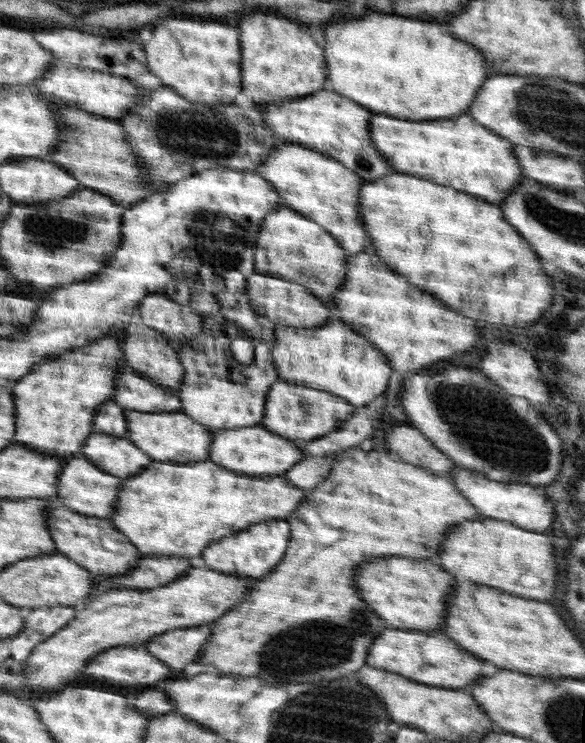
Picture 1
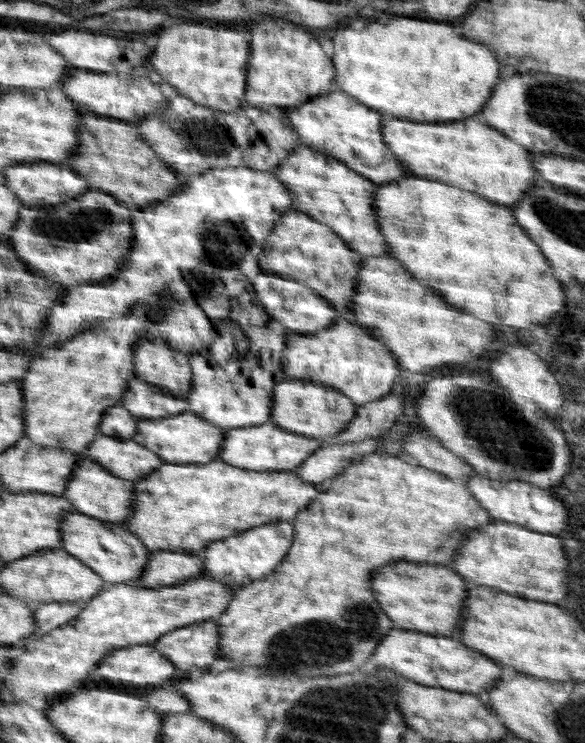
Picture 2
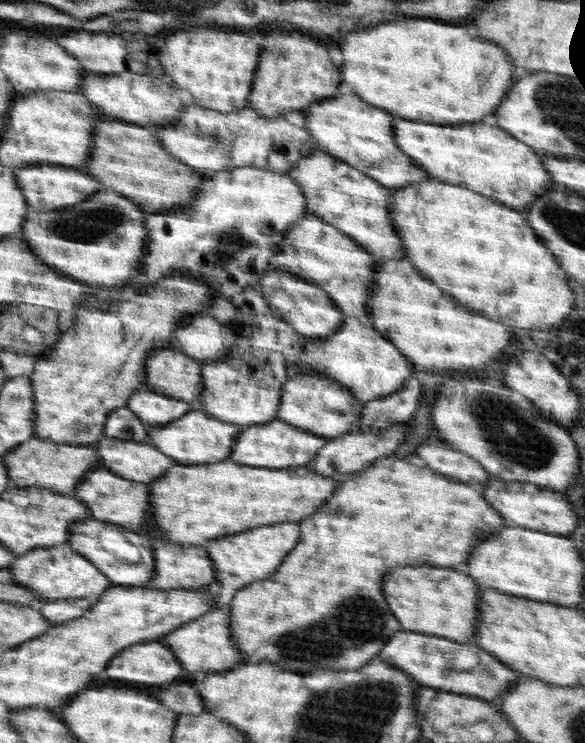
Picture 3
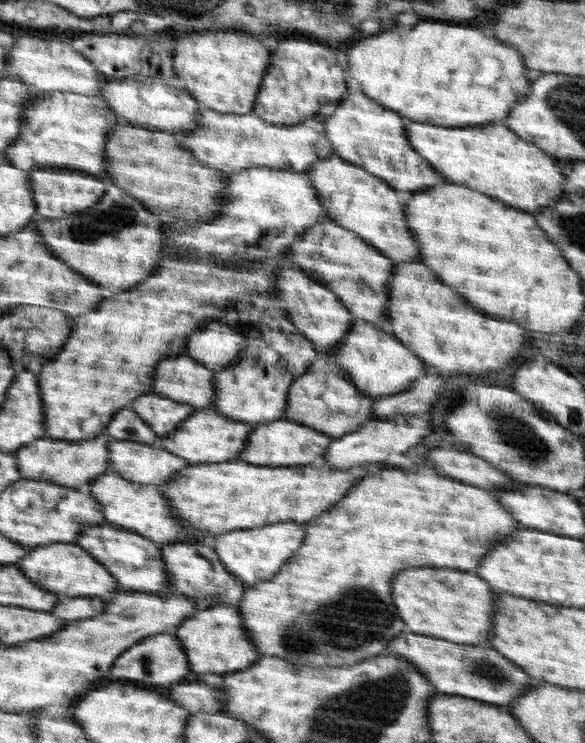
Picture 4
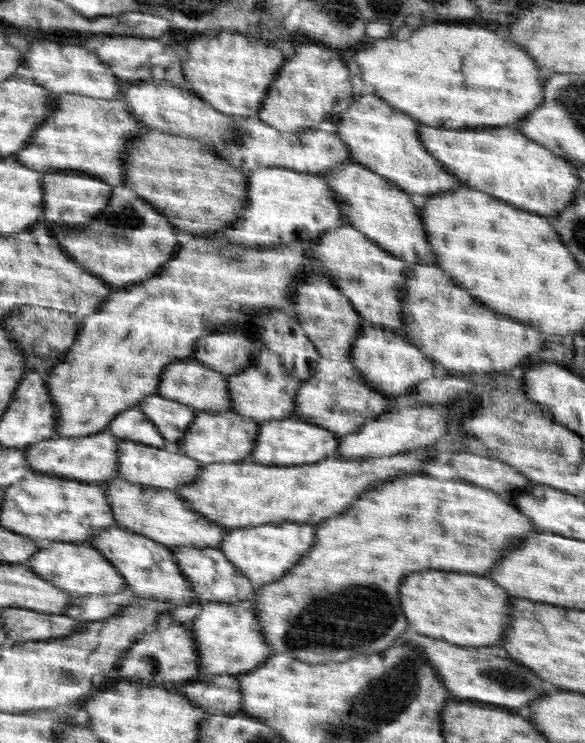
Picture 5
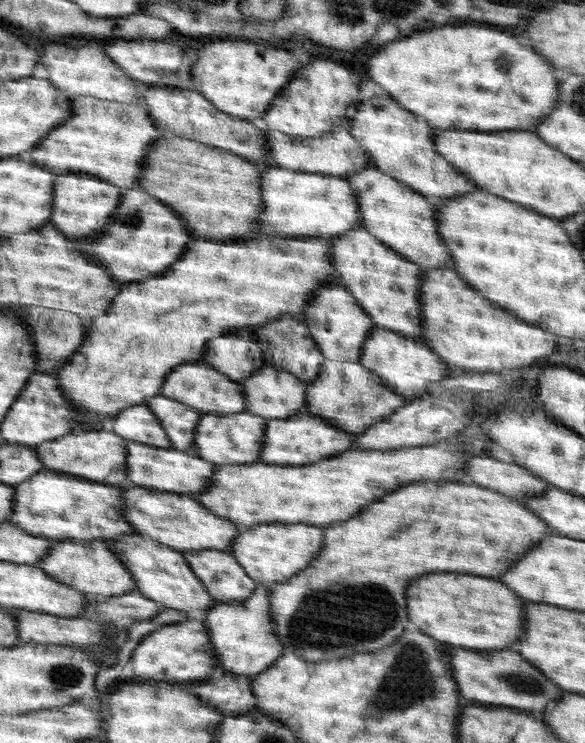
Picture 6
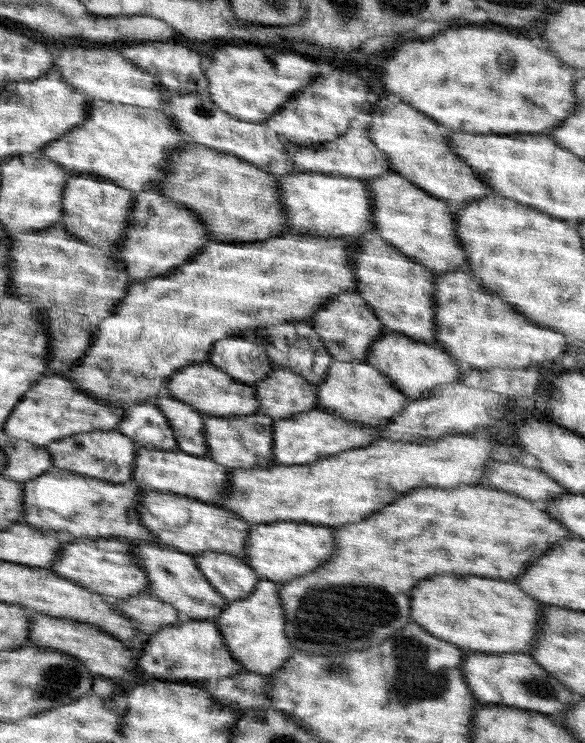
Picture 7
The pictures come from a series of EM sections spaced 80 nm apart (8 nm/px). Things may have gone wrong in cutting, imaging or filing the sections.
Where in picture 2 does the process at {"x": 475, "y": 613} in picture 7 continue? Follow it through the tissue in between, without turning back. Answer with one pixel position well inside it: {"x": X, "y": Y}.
{"x": 423, "y": 598}

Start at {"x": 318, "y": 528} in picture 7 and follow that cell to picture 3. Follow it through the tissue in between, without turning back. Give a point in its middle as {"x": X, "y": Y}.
{"x": 252, "y": 556}

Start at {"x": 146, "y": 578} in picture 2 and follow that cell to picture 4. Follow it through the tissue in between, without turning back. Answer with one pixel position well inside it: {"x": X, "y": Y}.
{"x": 195, "y": 571}

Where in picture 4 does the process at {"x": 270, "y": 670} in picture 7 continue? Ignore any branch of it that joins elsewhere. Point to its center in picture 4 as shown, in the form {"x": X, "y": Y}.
{"x": 216, "y": 642}

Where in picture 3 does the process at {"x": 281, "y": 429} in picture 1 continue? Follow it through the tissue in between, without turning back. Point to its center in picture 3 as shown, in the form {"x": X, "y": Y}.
{"x": 301, "y": 404}

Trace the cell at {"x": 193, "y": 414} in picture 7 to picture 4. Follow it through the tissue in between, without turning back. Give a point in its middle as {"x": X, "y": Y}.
{"x": 164, "y": 416}

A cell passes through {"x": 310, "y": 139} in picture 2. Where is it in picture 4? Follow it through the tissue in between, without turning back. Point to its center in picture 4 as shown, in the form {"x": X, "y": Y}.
{"x": 364, "y": 133}

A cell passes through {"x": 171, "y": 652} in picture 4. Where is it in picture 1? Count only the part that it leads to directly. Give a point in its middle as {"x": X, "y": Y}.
{"x": 127, "y": 664}

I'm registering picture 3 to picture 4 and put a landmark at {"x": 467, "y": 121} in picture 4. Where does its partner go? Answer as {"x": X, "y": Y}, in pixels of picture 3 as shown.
{"x": 467, "y": 121}

